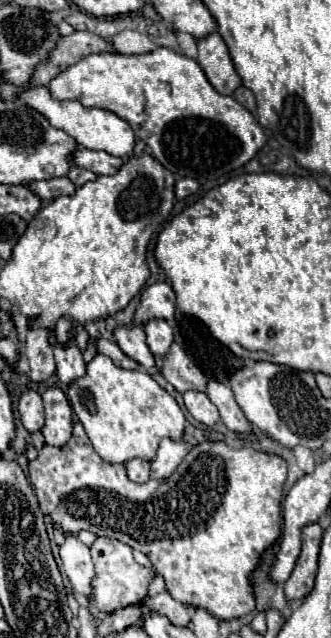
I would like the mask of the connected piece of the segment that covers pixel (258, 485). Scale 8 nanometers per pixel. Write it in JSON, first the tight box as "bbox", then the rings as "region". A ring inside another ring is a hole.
{"bbox":[28,422,288,620],"region":[[[76,422],[74,424],[74,434],[72,434],[70,442],[64,448],[44,446],[38,452],[38,458],[30,462],[28,470],[30,470],[30,482],[34,486],[34,492],[38,496],[42,512],[48,514],[54,520],[56,526],[60,524],[60,528],[64,528],[70,534],[78,534],[80,530],[90,530],[96,536],[110,536],[110,538],[116,538],[120,542],[126,542],[134,550],[144,552],[150,558],[152,566],[164,576],[166,590],[170,592],[170,596],[176,598],[178,602],[184,602],[184,604],[190,604],[190,606],[196,606],[196,608],[204,608],[204,610],[208,610],[218,620],[238,618],[238,616],[244,616],[244,614],[254,610],[254,594],[252,594],[252,584],[250,584],[250,572],[260,564],[260,552],[270,548],[278,540],[278,536],[280,536],[280,500],[282,500],[282,488],[284,488],[284,482],[286,482],[286,470],[288,470],[288,464],[286,464],[284,458],[280,458],[280,456],[276,456],[272,452],[266,452],[262,448],[254,448],[254,446],[232,448],[226,442],[204,442],[204,444],[194,446],[186,454],[182,464],[174,470],[174,474],[170,474],[166,480],[150,478],[148,482],[134,484],[126,476],[126,466],[124,464],[110,464],[110,462],[102,460],[94,452],[94,448],[90,444],[90,438],[86,436],[82,424]]]}

